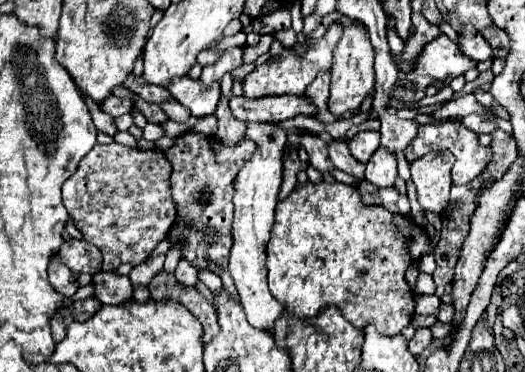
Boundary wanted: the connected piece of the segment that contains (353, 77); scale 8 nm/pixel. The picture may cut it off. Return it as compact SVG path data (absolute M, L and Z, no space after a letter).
M354 22L344 28L342 38L334 48L334 62L330 72L332 72L332 84L330 84L328 108L334 116L358 108L362 100L370 96L370 92L374 90L374 50L366 34L366 26L362 26L362 22Z

